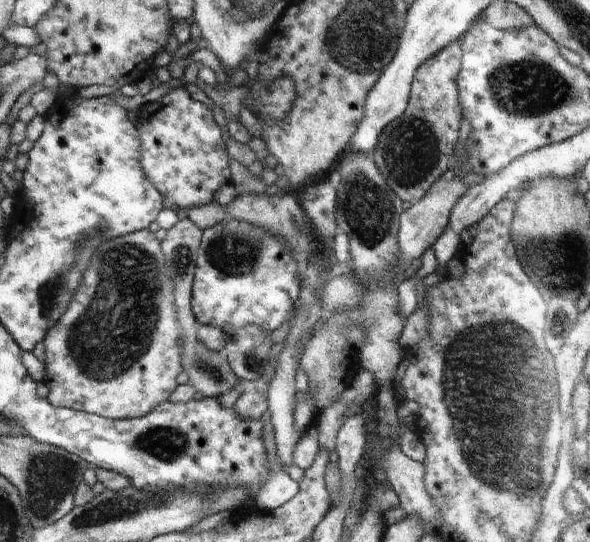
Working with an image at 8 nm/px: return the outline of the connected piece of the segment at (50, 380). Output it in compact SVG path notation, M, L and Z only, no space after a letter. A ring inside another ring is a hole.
M148 230L135 231L128 235L115 237L103 245L98 245L99 249L93 251L89 267L83 271L83 279L75 291L75 295L69 301L69 307L63 311L59 321L51 327L43 339L45 345L45 375L44 383L49 389L47 400L54 407L68 408L74 411L79 411L87 414L95 414L105 418L119 419L134 419L141 418L147 415L149 411L153 411L159 403L167 400L167 397L178 387L175 378L181 373L181 356L182 343L179 334L179 325L175 309L173 309L173 301L175 301L175 289L173 289L173 278L165 272L165 263L163 263L163 253L159 247L160 241L155 238L154 233Z

